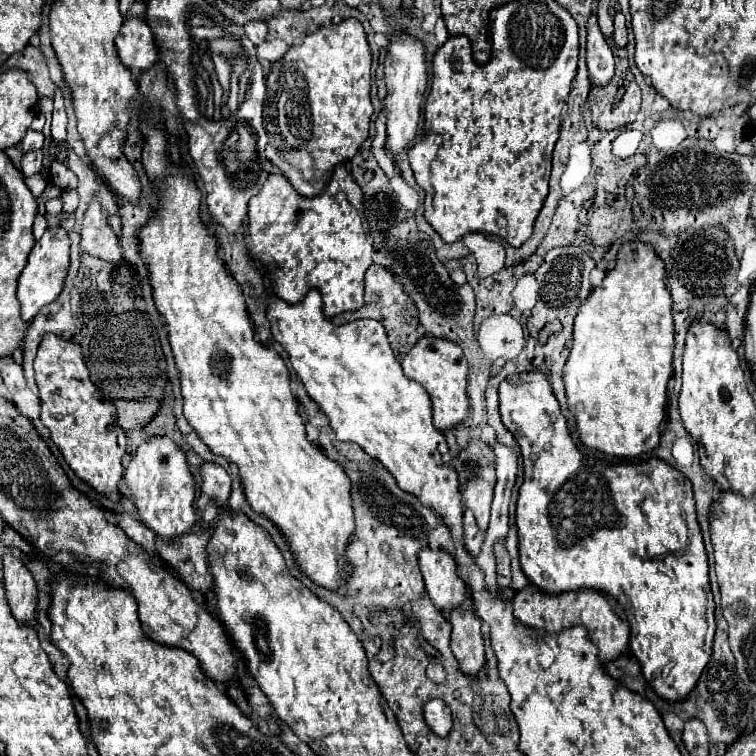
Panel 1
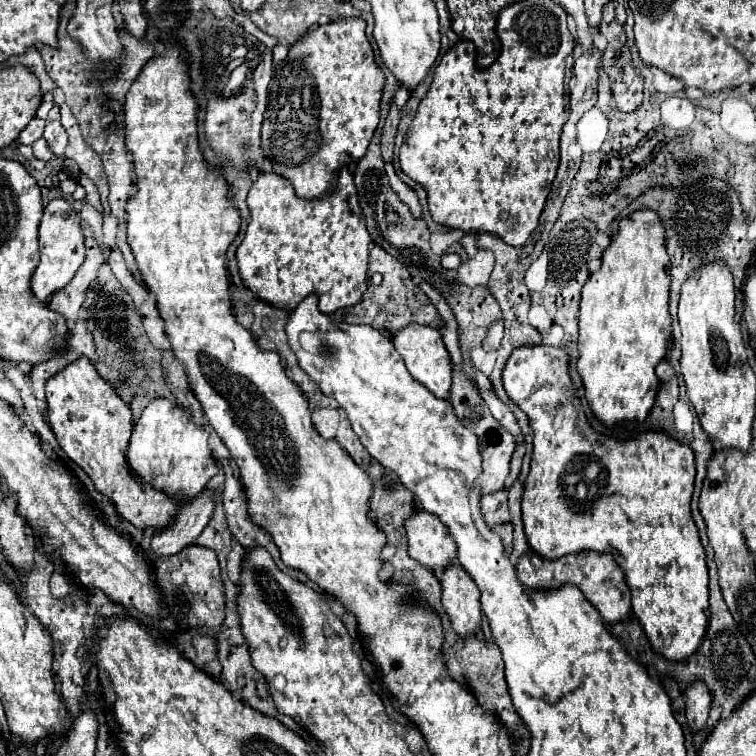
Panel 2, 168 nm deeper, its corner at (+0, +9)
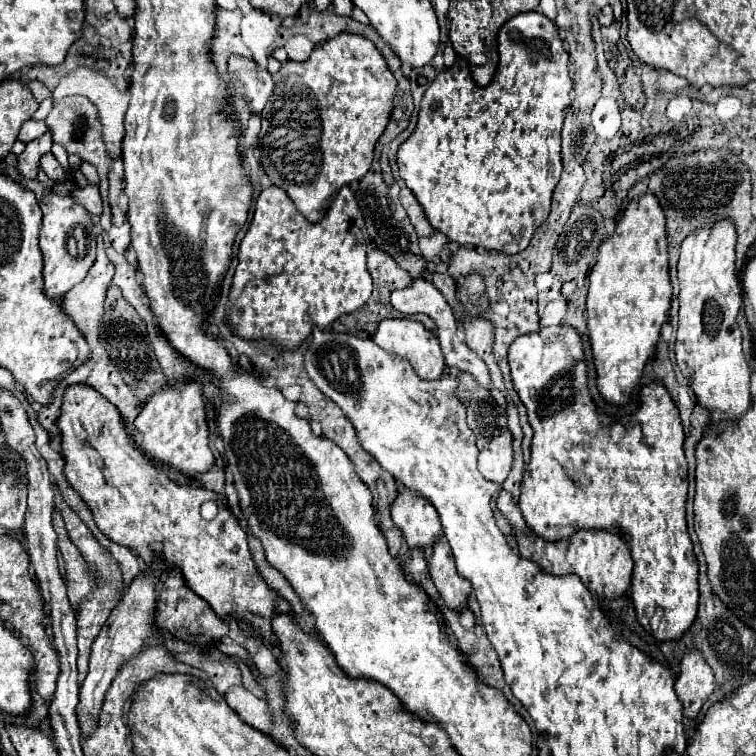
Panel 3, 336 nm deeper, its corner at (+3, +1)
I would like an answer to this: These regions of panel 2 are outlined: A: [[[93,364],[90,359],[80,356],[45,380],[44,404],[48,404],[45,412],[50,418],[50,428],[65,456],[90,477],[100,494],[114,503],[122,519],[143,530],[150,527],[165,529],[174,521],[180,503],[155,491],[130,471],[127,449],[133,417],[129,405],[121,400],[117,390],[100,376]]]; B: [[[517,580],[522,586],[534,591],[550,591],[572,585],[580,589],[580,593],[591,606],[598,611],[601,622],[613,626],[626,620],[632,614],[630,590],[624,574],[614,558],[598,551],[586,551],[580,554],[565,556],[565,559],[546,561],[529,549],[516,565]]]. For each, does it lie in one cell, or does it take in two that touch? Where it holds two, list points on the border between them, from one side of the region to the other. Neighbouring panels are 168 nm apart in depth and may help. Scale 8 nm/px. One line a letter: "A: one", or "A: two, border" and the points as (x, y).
A: one
B: one

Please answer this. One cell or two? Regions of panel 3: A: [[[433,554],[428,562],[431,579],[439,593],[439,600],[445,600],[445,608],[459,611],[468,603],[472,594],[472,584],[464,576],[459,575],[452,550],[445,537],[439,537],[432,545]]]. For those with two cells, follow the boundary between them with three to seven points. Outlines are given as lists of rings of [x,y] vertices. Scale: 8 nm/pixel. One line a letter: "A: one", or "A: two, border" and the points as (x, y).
A: one

